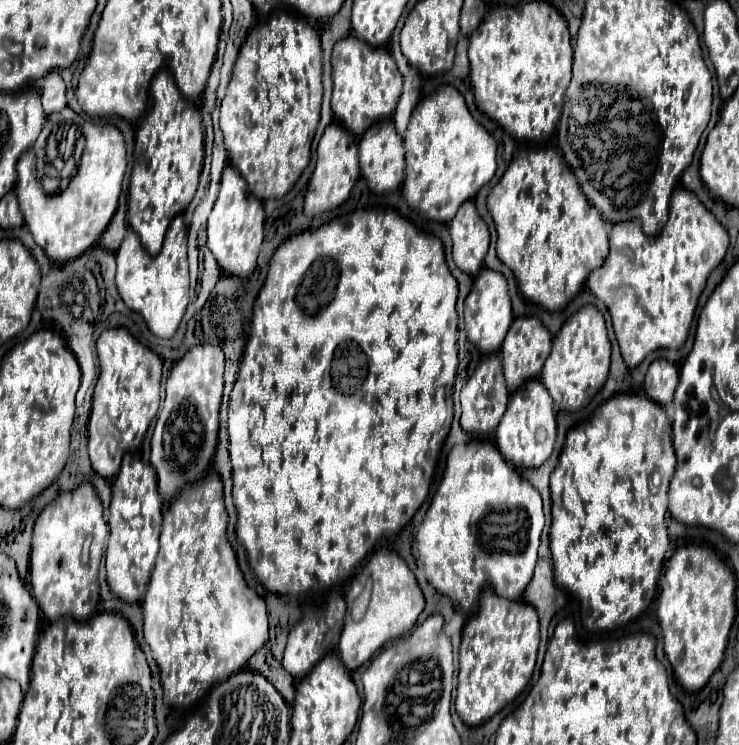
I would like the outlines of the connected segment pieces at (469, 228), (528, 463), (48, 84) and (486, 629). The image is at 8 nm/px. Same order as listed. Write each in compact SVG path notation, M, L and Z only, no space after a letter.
M472 201L464 203L464 207L460 207L460 211L456 213L456 219L450 221L450 233L452 233L452 243L454 243L454 263L458 265L460 271L464 271L472 277L478 275L478 271L482 269L484 255L490 245L490 233L488 233L488 227L482 221L482 217L478 215Z
M528 381L520 391L512 393L508 411L496 429L496 447L514 467L540 467L550 457L556 441L556 413L552 397L540 381Z
M52 71L52 75L46 75L40 83L40 97L44 105L44 113L52 115L56 111L62 111L66 107L66 85L58 71Z
M484 591L480 603L484 603L480 615L472 615L462 631L460 675L456 689L456 713L464 725L470 727L488 721L524 691L534 673L540 645L540 625L534 607L528 607L524 601L510 601L492 595L492 591Z

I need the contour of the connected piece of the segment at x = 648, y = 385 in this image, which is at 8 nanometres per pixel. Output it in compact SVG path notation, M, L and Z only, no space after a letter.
M656 359L656 361L652 361L652 365L646 373L644 391L654 403L666 405L674 397L678 377L680 377L678 367L674 363L670 363L666 359Z

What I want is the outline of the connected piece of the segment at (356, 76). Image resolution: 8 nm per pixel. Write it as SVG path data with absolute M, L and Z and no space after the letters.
M350 35L348 39L336 43L332 67L334 67L332 111L336 119L344 127L348 127L350 133L360 137L374 121L390 119L394 115L394 109L402 93L402 75L388 49L368 47L368 43Z

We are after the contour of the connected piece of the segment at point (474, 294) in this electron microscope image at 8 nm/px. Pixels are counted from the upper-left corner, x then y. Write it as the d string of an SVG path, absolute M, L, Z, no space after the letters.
M484 267L480 271L480 275L474 279L474 287L472 287L472 291L466 299L466 307L464 307L464 325L466 325L466 335L468 335L470 343L474 343L484 355L498 353L502 347L502 341L510 329L512 319L514 317L512 317L512 305L510 305L510 297L508 297L506 279L502 277L502 273Z

